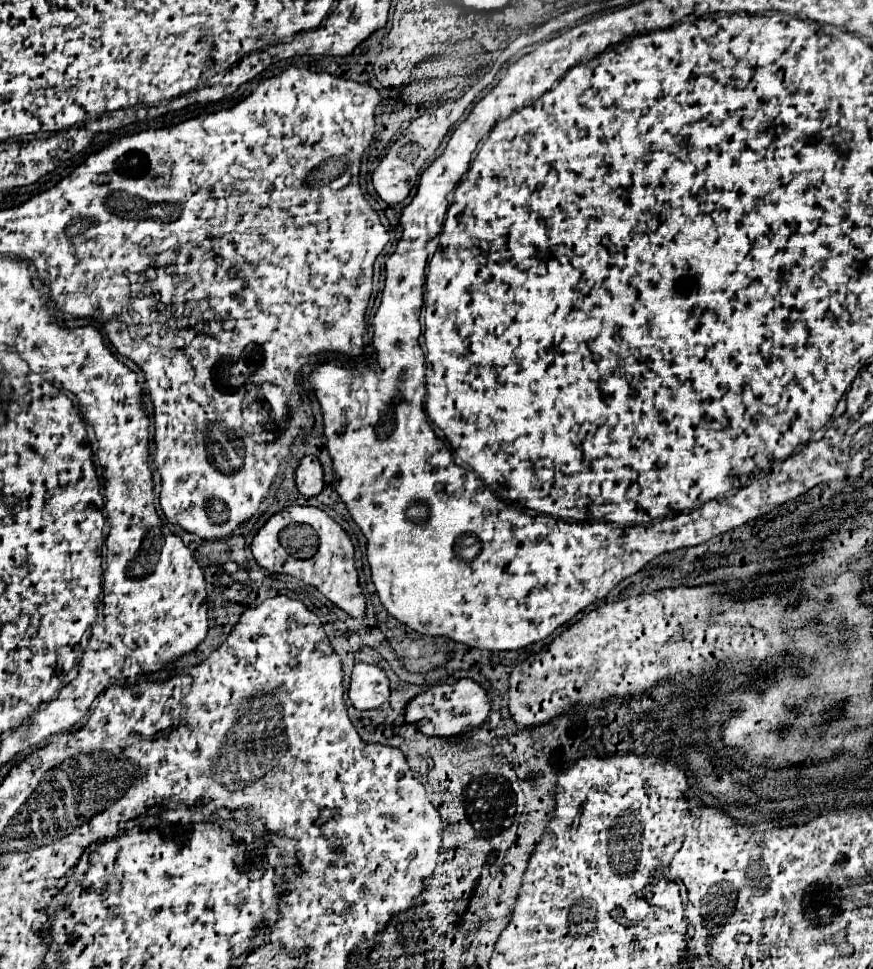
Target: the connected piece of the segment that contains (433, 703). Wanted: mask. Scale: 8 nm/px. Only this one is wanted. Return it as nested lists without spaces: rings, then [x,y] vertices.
[[[459,679],[453,685],[439,685],[431,687],[419,695],[415,695],[407,707],[405,707],[405,721],[413,723],[419,727],[421,733],[425,735],[435,735],[435,737],[453,737],[459,735],[467,727],[477,727],[481,725],[491,709],[491,701],[481,685],[477,685],[473,679]]]

